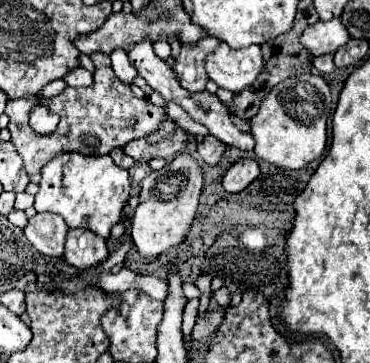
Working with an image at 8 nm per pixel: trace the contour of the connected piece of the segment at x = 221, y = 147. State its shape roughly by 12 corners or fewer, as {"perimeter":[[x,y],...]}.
{"perimeter":[[213,135],[197,145],[207,165],[219,163],[227,145]]}

